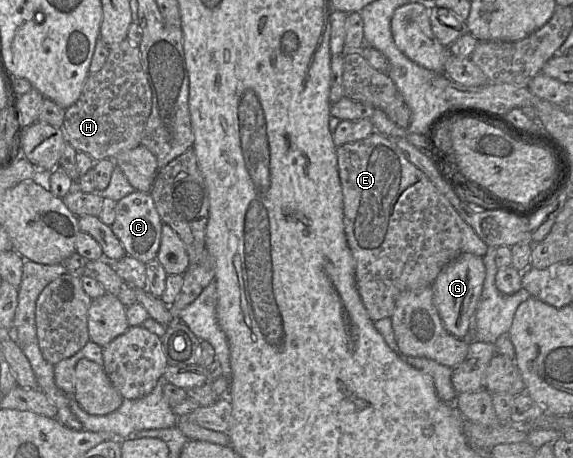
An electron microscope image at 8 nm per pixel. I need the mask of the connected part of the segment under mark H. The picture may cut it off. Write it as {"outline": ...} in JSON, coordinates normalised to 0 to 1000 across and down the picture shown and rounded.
{"outline":[[[220,83],[192,100],[190,120],[171,157],[154,162],[136,218],[113,240],[106,282],[115,310],[134,332],[154,336],[164,352],[199,345],[246,317],[264,231],[264,194],[248,148],[243,100]]]}

